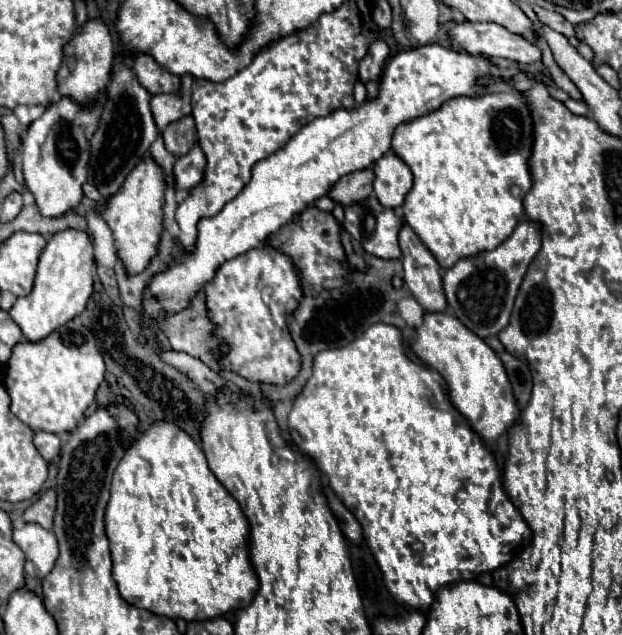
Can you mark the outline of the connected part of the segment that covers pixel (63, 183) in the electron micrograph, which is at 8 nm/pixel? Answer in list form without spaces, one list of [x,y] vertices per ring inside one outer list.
[[[62,97],[28,127],[22,139],[22,171],[26,187],[34,195],[44,217],[62,217],[64,213],[76,209],[82,201],[82,185],[88,177],[90,137],[96,131],[98,117],[98,107],[84,109],[72,99]]]

